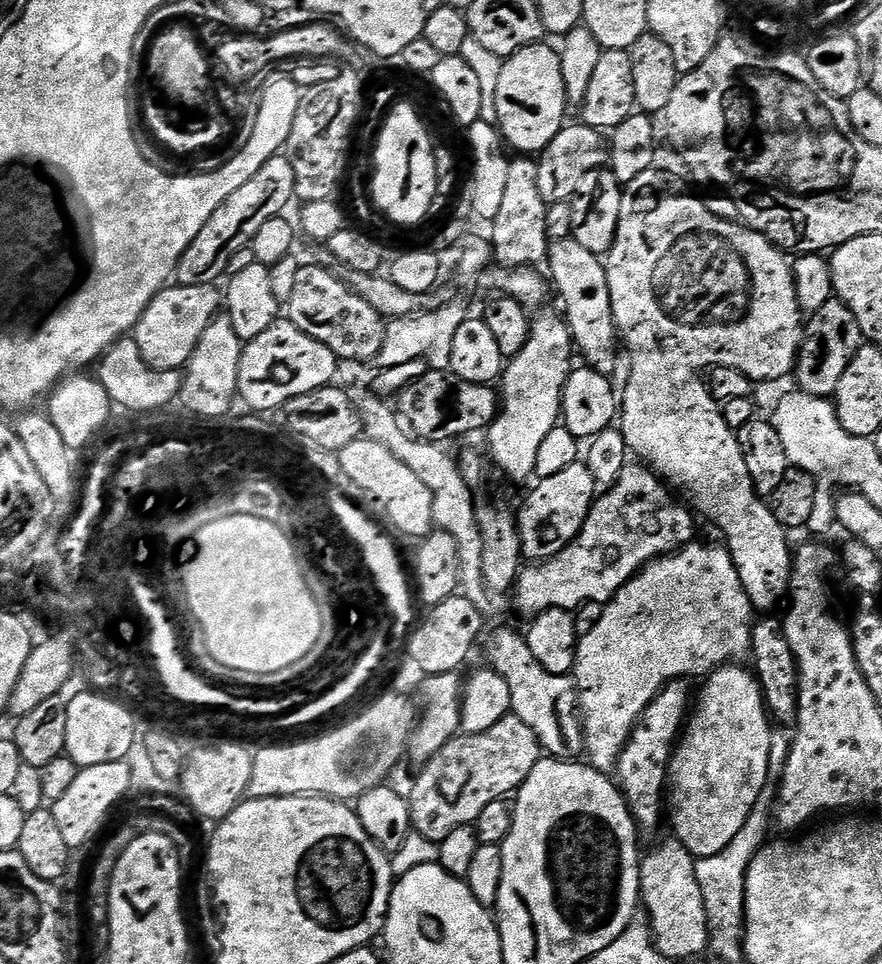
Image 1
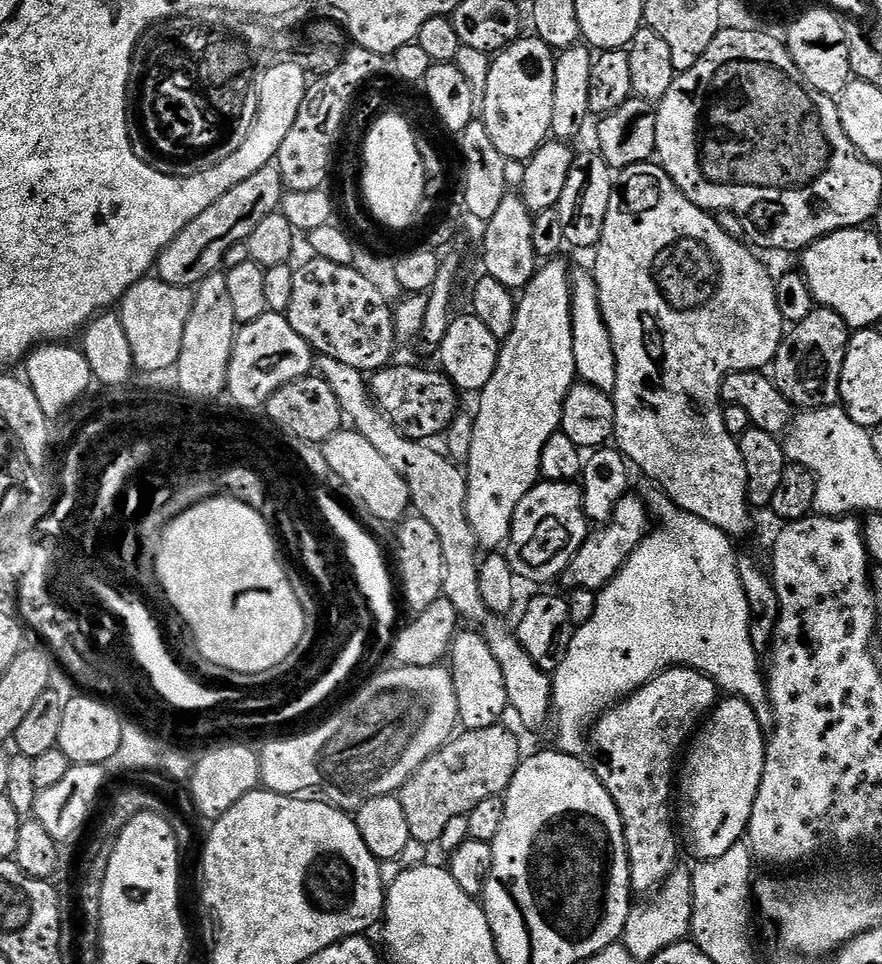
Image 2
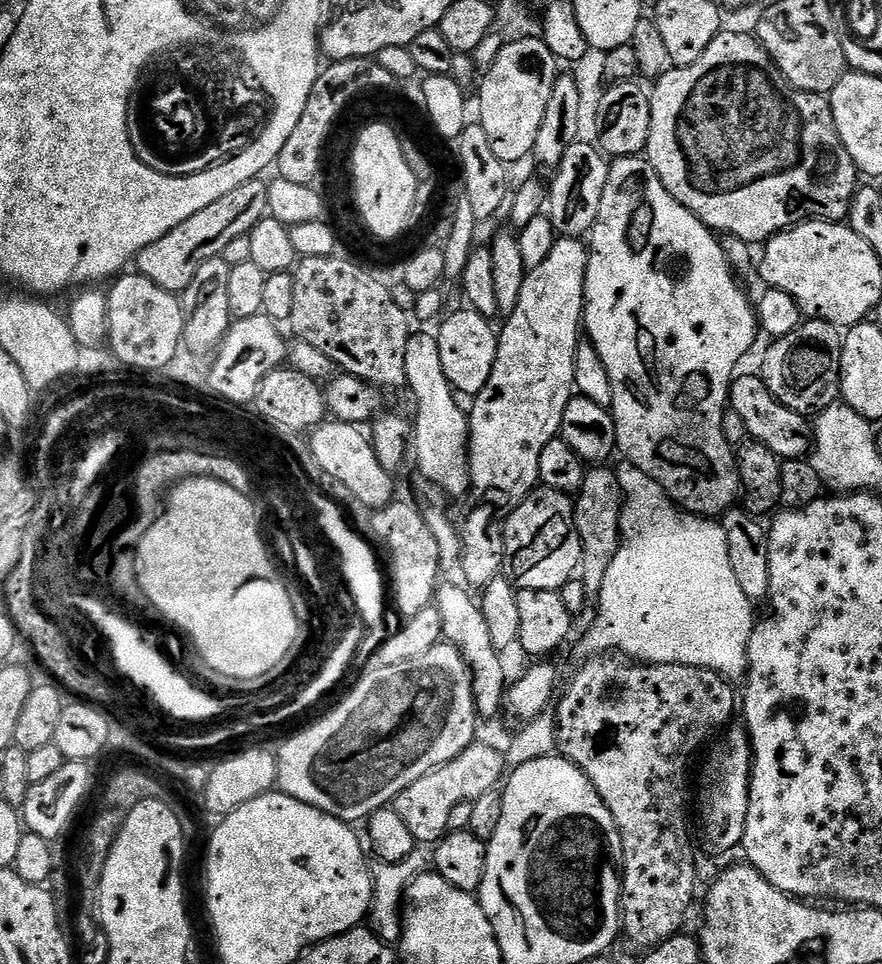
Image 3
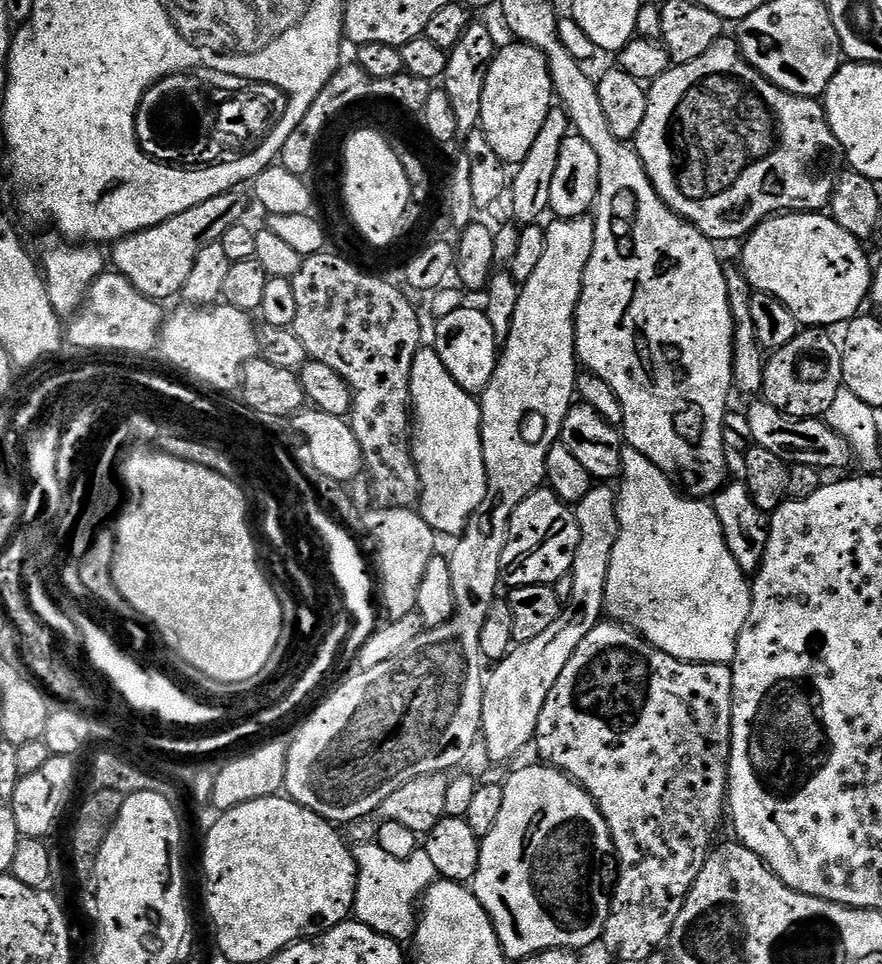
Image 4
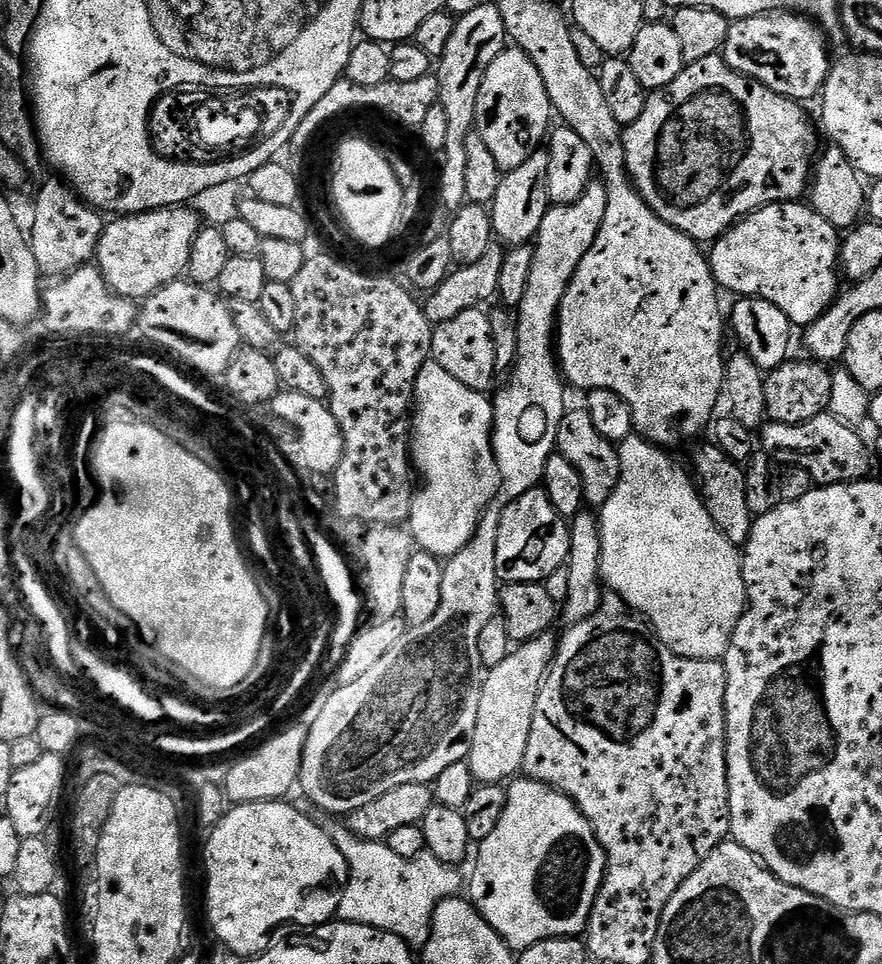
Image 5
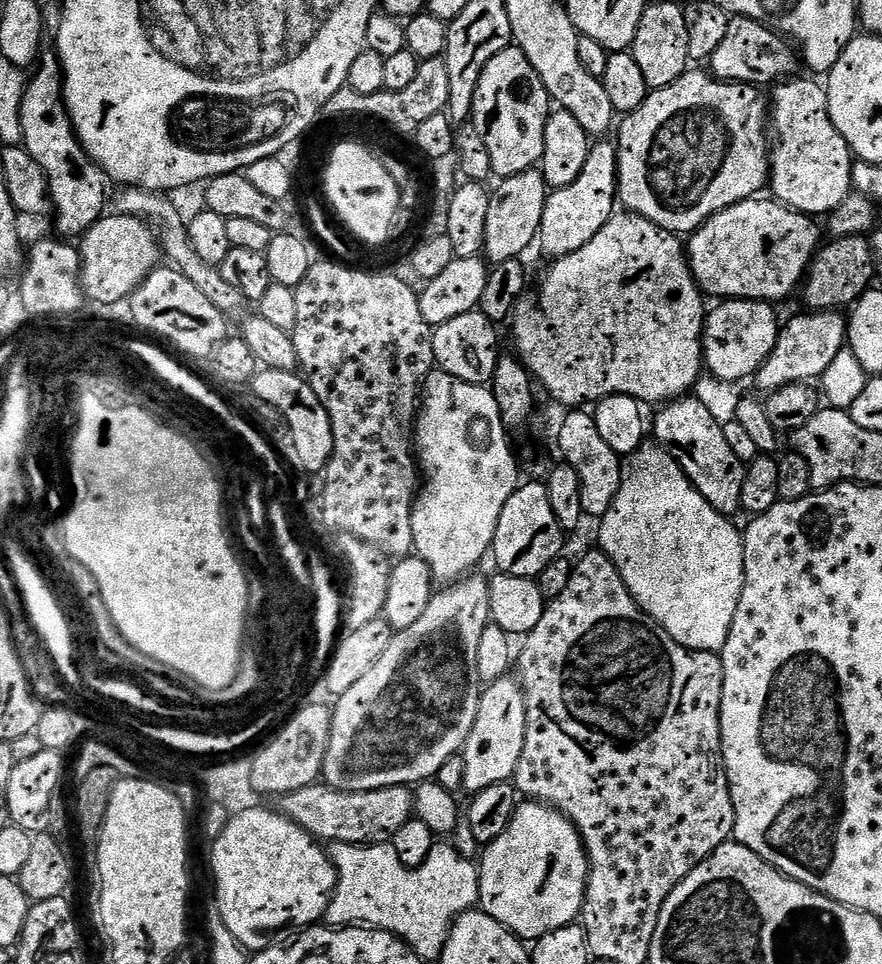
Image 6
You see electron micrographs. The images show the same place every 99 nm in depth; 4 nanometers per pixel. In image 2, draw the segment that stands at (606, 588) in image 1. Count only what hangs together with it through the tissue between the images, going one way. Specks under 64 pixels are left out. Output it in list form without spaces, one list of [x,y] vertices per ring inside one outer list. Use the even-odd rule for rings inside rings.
[[[635,494],[624,496],[622,502],[618,502],[612,519],[609,520],[607,524],[597,527],[595,531],[589,535],[588,539],[584,541],[584,545],[578,550],[576,557],[573,558],[572,565],[568,567],[566,573],[566,580],[569,580],[569,585],[571,585],[572,588],[590,588],[593,590],[605,588],[618,574],[618,570],[622,565],[632,556],[633,550],[642,543],[645,536],[649,535],[650,527],[648,528],[648,516],[650,520],[650,512],[646,507],[645,501],[643,504]]]

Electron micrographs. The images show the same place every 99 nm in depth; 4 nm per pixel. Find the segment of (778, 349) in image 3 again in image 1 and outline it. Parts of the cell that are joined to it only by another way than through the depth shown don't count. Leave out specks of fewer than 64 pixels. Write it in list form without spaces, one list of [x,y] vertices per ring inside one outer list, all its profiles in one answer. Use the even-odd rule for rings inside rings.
[[[835,298],[826,302],[822,310],[807,317],[804,340],[800,343],[800,353],[796,356],[795,387],[811,396],[835,397],[838,382],[842,382],[842,374],[846,374],[846,366],[850,366],[854,354],[858,354],[858,350],[865,347],[865,344],[858,318],[854,318],[854,310]]]

